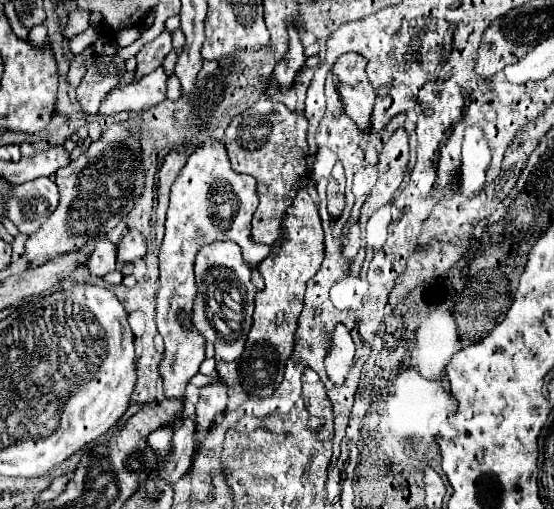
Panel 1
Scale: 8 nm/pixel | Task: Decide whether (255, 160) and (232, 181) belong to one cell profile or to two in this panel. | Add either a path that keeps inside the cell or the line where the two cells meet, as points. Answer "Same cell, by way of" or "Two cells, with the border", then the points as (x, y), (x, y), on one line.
Two cells, with the border (223, 141), (226, 143), (232, 168), (236, 172), (253, 176), (258, 183), (260, 203), (252, 218), (252, 238), (256, 242), (272, 247)

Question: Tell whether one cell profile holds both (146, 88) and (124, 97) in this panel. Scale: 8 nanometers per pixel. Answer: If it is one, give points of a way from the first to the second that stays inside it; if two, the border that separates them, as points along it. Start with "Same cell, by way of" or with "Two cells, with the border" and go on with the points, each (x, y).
Same cell, by way of (136, 97)

